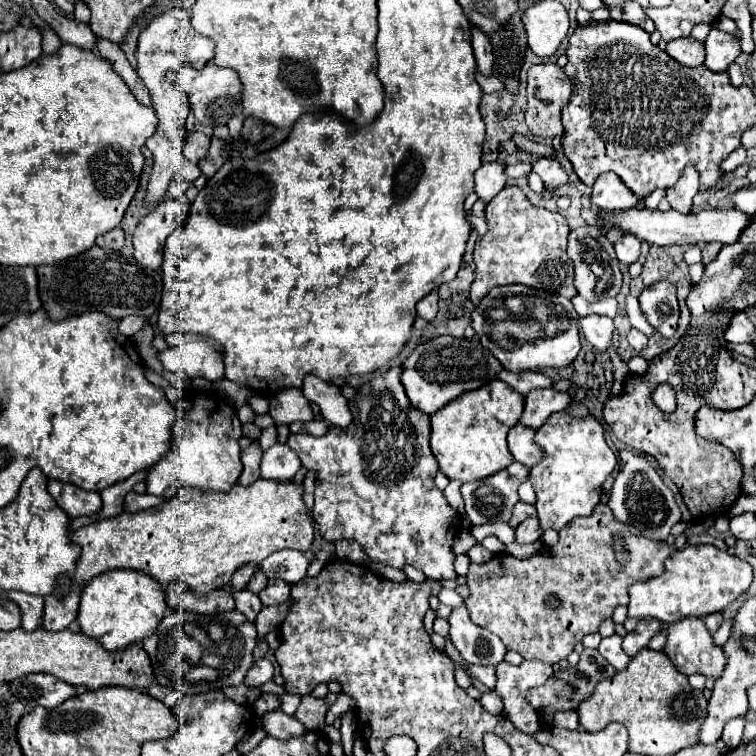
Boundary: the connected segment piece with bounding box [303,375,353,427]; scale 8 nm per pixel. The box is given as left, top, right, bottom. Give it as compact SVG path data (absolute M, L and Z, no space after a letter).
M307 375L303 381L303 395L321 407L321 415L329 425L347 427L353 421L349 401L343 397L341 387L315 375Z

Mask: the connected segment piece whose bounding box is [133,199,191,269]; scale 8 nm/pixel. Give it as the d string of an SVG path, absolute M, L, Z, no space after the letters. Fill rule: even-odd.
M167 199L159 203L141 223L133 235L135 259L149 269L159 269L167 237L177 231L189 217L191 203L187 199Z

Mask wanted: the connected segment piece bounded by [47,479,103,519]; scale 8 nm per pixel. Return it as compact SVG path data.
M51 479L47 489L49 489L51 497L57 501L57 505L61 505L63 511L65 511L71 519L83 517L83 515L93 517L93 515L97 515L97 513L101 511L101 507L103 507L99 493L83 491L83 489L75 487L75 485L71 485L71 483L67 485L67 483L63 483L63 481Z

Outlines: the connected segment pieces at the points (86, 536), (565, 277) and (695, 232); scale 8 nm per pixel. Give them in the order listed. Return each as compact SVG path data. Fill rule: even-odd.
M259 477L249 487L237 483L227 493L199 493L199 489L179 489L173 499L167 499L153 509L145 509L139 513L121 513L117 517L93 521L71 533L71 541L81 547L81 557L77 561L73 579L65 579L65 583L59 585L61 593L55 595L63 597L67 591L71 591L75 583L85 585L89 579L109 569L139 569L159 583L185 581L193 593L207 595L227 585L231 581L231 575L239 567L247 563L259 565L265 557L281 549L299 549L311 562L315 523L305 507L303 493L303 483L299 485L293 479L289 481L289 485L279 485L275 481Z
M519 187L501 189L485 209L487 233L475 245L475 281L471 285L471 301L479 301L499 285L521 283L571 299L577 291L573 285L573 265L567 255L569 225L561 213L535 207L527 201Z
M625 209L619 213L607 213L601 215L599 231L607 235L611 229L621 229L625 235L635 235L639 241L647 241L651 245L703 245L711 241L719 243L735 243L743 229L751 223L751 215L741 213L737 209L703 209L693 211L689 215L683 215L679 211L651 211L651 209Z

